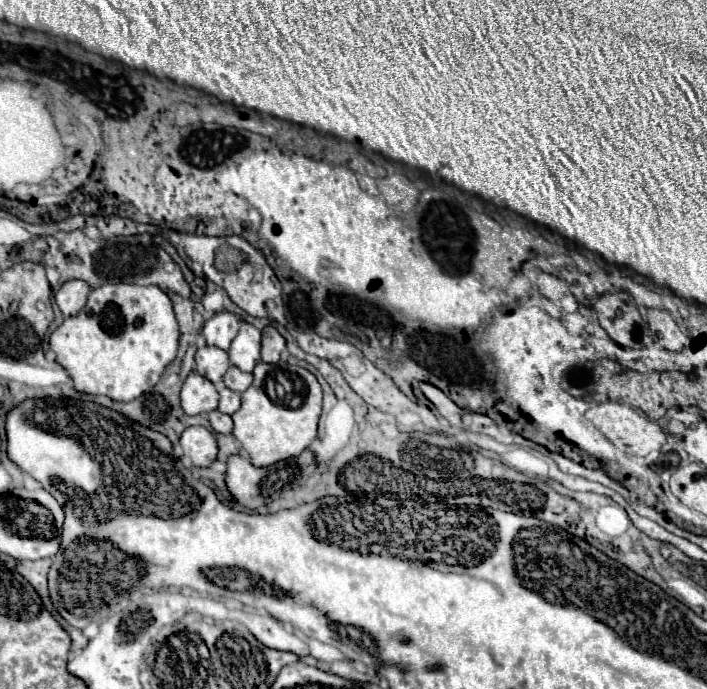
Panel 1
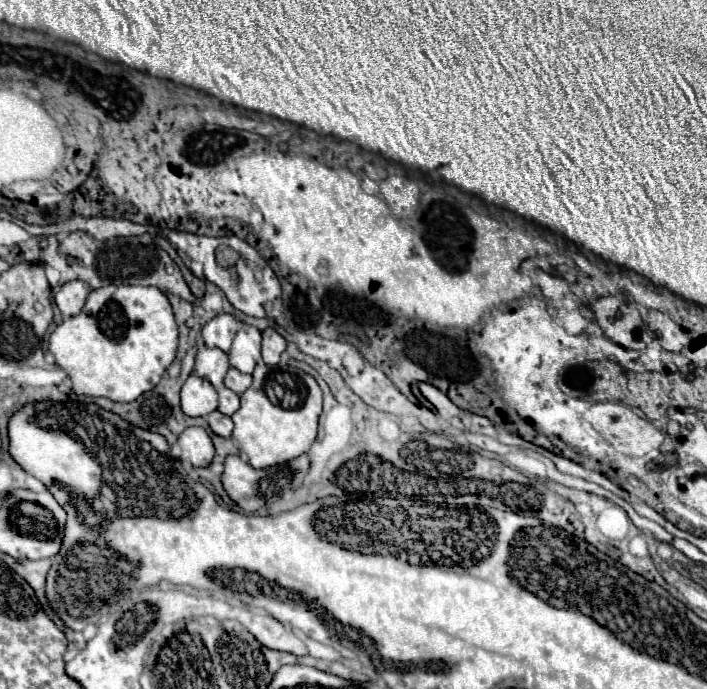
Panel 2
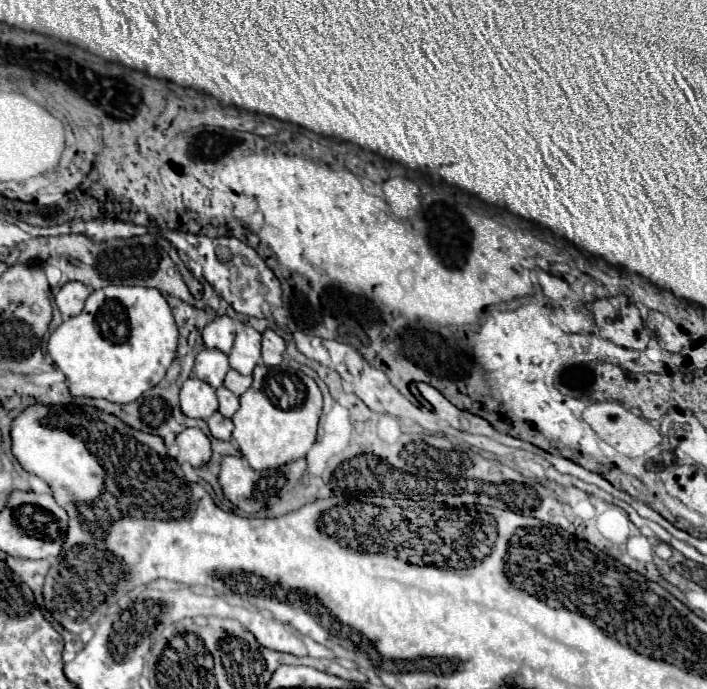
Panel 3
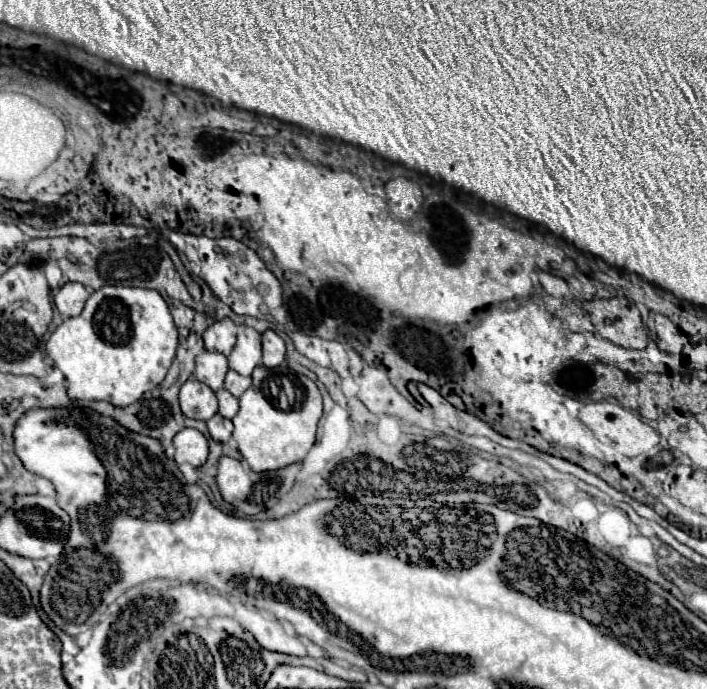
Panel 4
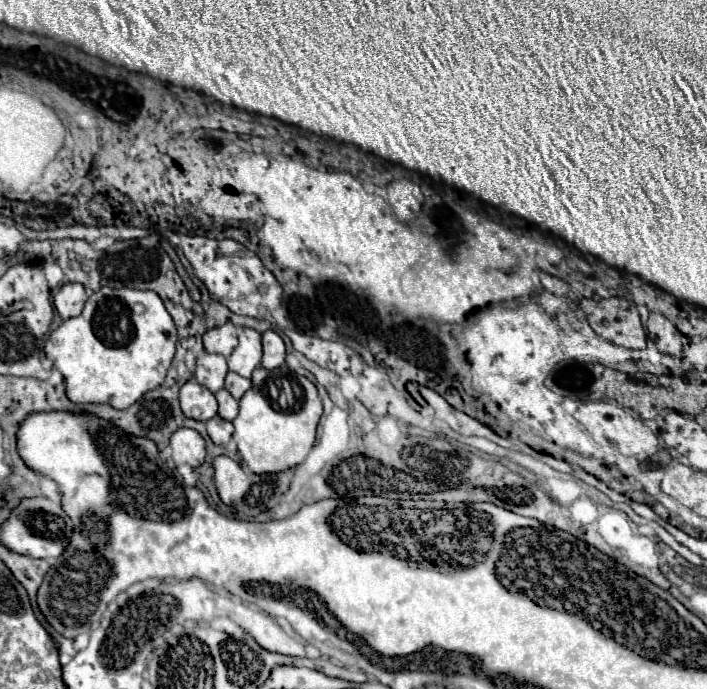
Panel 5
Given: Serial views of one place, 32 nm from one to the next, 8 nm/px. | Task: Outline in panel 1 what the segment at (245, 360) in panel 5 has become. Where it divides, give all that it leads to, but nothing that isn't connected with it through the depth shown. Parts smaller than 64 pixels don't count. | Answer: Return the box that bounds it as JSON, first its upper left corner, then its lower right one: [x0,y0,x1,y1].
[228,322,261,372]

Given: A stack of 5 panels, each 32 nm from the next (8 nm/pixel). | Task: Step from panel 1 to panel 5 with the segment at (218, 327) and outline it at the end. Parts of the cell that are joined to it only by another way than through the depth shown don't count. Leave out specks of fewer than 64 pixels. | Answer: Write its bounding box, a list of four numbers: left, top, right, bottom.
[204,322,238,358]

